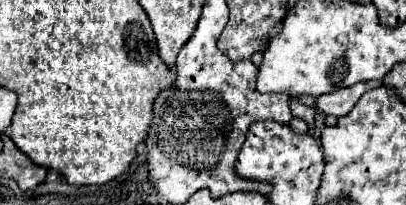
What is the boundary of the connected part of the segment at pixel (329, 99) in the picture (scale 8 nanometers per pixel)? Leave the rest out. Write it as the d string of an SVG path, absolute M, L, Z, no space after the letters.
M370 80L354 84L346 90L336 90L334 94L326 94L322 98L316 98L316 110L324 112L326 116L344 116L354 108L354 104L360 100L360 96L366 90L378 88L382 84L380 80Z

